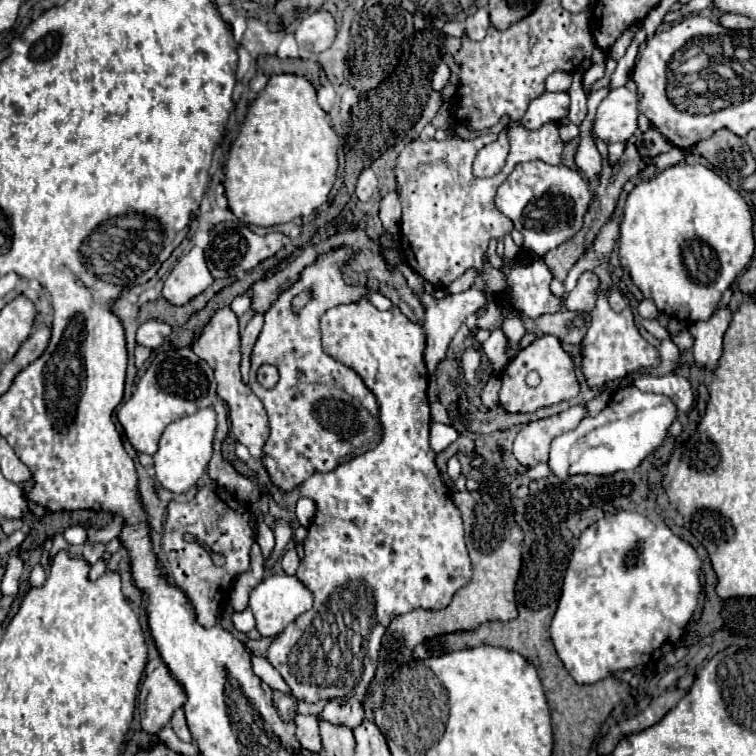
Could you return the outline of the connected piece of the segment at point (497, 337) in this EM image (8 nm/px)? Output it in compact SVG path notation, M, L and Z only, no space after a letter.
M500 328L492 330L490 338L482 344L482 350L486 352L488 360L494 364L494 370L502 372L502 368L506 366L506 336L502 334Z

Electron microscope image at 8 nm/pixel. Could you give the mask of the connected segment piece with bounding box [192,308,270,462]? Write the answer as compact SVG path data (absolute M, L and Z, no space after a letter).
M230 308L218 310L212 316L212 320L204 326L204 330L196 338L196 342L192 344L192 350L196 356L206 360L216 374L218 396L228 404L232 432L234 432L236 440L250 450L254 460L260 462L262 454L264 454L262 446L266 444L268 432L270 432L268 416L266 416L266 410L264 410L262 402L258 400L258 396L254 396L254 392L240 378L240 336L238 336L238 318L234 316L234 312Z

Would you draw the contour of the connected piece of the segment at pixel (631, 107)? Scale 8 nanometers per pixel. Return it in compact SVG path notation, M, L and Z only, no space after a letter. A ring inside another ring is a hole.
M626 86L614 88L598 106L594 132L604 142L626 142L638 128L640 96Z

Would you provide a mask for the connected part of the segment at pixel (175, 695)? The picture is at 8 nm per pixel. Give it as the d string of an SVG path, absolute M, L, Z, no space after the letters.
M160 664L144 678L140 692L146 692L142 704L142 730L148 734L158 734L186 702L182 684L172 676L166 664Z

